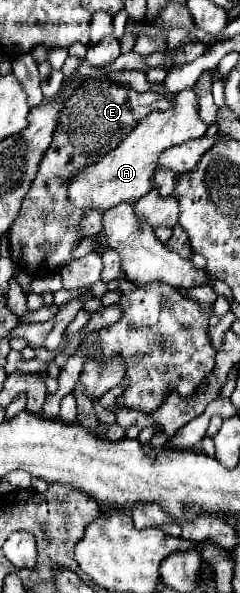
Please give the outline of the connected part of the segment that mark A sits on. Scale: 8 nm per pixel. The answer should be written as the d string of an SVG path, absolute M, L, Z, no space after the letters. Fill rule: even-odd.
M185 89L175 95L175 103L169 111L153 111L139 121L139 125L101 161L85 167L81 173L71 177L67 185L67 199L75 209L97 209L107 211L119 203L135 203L139 197L151 191L151 177L155 173L159 155L171 145L179 145L189 139L203 137L207 125L199 119L197 95L193 89Z

